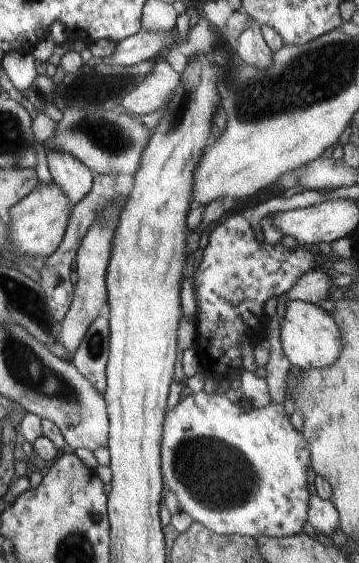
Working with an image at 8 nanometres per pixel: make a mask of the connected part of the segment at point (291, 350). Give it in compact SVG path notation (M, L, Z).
M291 300L285 321L280 323L280 339L284 354L292 366L300 370L322 370L331 367L342 352L342 333L330 312L321 306L301 300Z

